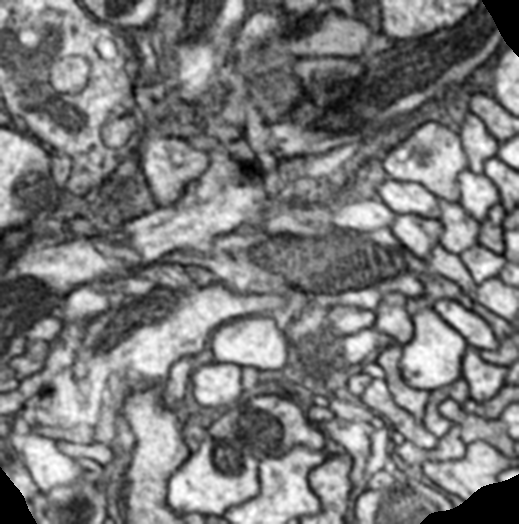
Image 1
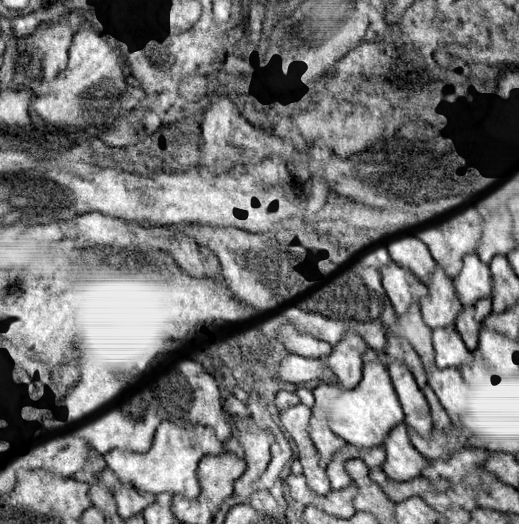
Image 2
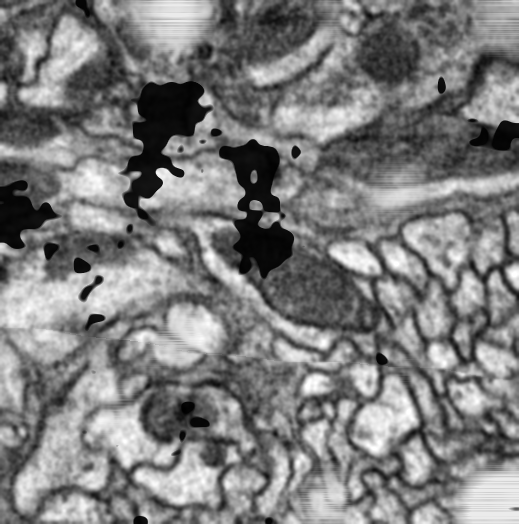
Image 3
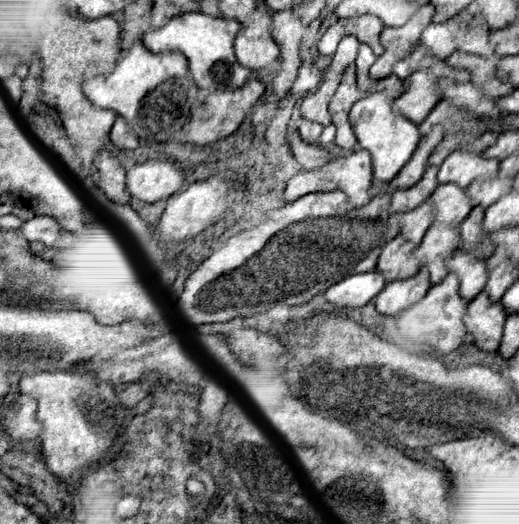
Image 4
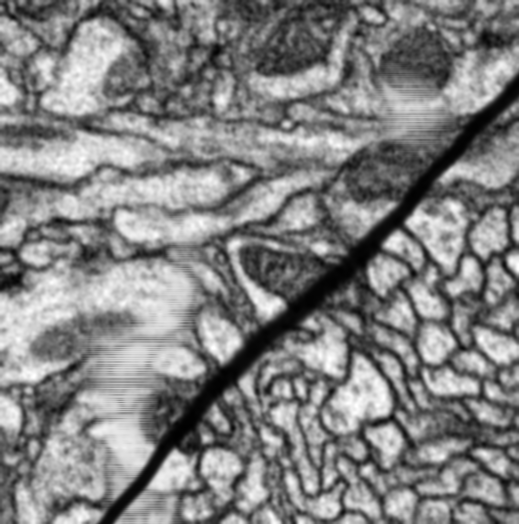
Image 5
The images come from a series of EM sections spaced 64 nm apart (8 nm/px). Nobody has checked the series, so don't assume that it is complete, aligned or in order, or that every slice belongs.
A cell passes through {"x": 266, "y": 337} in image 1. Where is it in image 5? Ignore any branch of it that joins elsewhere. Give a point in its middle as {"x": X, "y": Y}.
{"x": 221, "y": 338}

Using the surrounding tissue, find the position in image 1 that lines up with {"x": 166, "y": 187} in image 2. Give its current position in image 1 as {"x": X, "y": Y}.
{"x": 134, "y": 232}

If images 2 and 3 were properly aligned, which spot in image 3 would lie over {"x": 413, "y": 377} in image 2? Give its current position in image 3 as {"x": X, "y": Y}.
{"x": 432, "y": 389}

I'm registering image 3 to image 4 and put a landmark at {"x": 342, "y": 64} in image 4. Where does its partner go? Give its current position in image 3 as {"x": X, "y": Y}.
{"x": 333, "y": 479}

